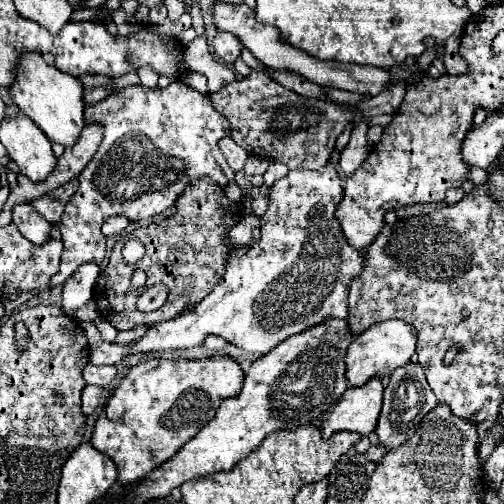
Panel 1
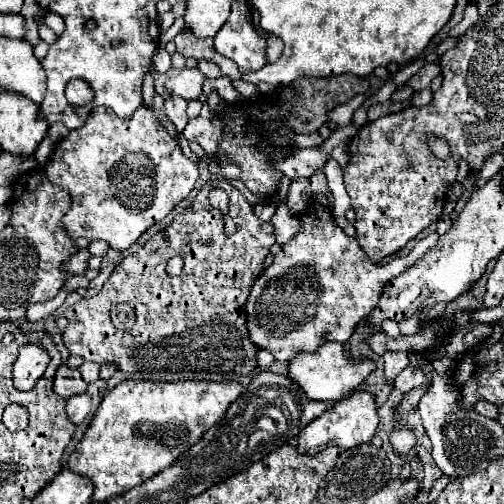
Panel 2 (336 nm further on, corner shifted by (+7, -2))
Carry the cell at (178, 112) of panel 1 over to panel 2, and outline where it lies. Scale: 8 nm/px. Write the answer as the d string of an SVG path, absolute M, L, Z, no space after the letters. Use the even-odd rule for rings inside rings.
M105 106L91 110L89 122L85 122L81 130L71 130L61 142L55 144L55 150L45 164L45 174L53 184L69 190L73 198L73 204L63 218L69 236L83 236L91 242L105 240L117 250L127 250L145 230L161 222L179 202L189 196L199 178L197 164L181 152L161 120L145 106L141 106L131 120L117 118L113 110L105 110Z

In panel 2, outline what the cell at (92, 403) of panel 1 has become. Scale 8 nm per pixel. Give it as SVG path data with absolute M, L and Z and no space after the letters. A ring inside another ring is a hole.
M77 394L67 400L67 416L73 424L81 424L91 410L91 398L89 394Z

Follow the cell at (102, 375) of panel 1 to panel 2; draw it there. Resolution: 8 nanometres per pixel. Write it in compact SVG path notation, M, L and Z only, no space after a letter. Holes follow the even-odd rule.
M59 366L55 380L53 380L53 390L55 394L59 394L61 398L71 398L77 394L83 394L87 390L87 382L83 378L79 378L79 370L67 368L67 366Z

